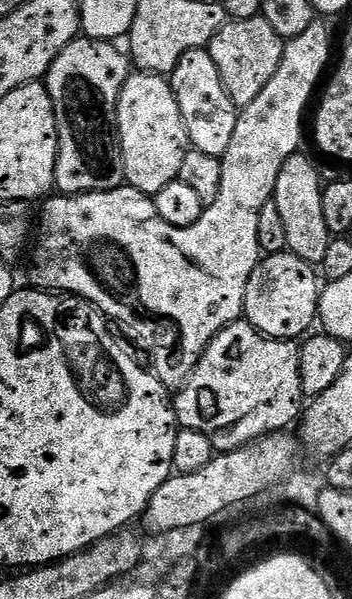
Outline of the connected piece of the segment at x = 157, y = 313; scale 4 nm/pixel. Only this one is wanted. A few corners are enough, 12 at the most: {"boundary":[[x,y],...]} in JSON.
{"boundary":[[286,40],[193,225],[52,194],[30,286],[116,319],[168,392],[244,318],[257,217],[332,59]]}

